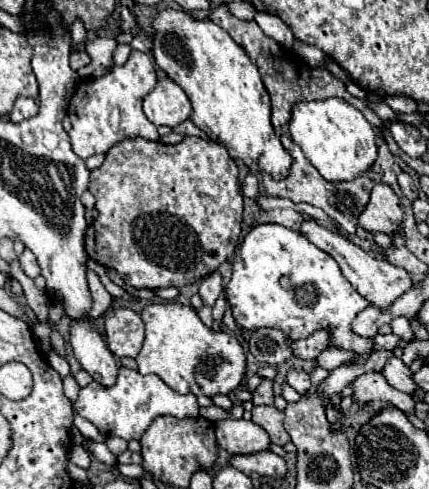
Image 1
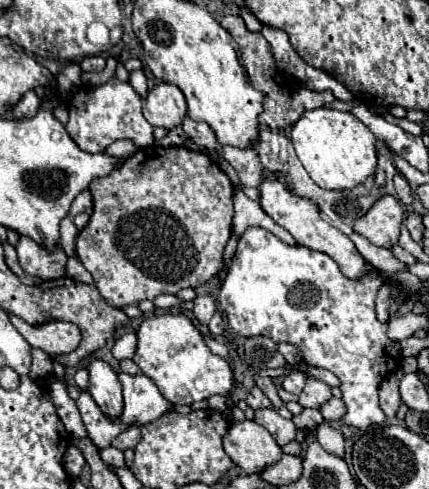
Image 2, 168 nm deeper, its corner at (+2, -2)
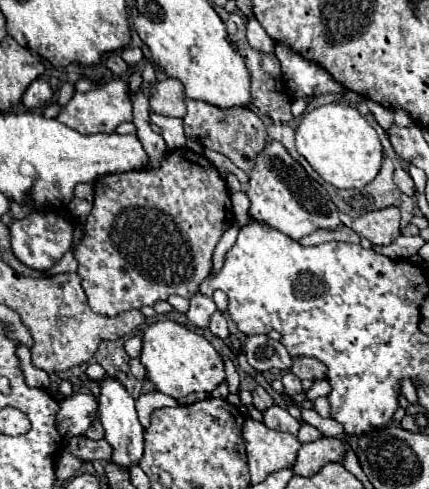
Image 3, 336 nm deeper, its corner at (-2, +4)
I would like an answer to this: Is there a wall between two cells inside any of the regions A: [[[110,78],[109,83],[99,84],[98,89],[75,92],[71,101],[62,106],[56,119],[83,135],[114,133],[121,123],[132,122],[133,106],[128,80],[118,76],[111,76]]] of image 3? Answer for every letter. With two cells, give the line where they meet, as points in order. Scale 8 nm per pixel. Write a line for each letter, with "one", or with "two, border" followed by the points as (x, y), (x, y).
A: one

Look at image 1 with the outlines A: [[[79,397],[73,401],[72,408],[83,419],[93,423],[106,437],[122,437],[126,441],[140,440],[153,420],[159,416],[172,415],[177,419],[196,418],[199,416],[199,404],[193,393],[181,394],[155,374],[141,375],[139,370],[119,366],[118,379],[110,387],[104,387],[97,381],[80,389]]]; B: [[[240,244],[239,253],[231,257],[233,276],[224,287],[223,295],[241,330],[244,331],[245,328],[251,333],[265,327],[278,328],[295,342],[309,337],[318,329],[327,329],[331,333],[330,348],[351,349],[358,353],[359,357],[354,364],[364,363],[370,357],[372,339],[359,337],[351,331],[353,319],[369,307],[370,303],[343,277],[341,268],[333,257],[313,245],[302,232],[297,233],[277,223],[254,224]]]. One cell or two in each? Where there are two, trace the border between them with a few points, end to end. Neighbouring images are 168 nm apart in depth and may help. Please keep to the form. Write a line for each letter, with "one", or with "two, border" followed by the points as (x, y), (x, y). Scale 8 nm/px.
A: one
B: one

